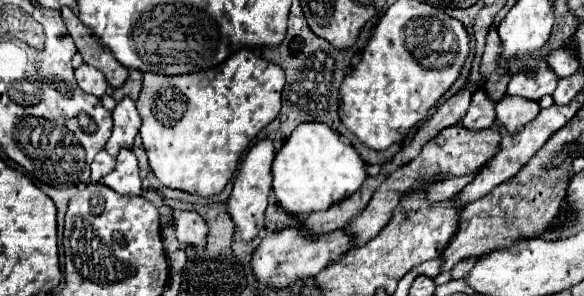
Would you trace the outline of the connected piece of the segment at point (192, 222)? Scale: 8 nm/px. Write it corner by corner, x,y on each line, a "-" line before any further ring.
182,211
176,215
176,239
182,245
192,245
202,249
208,237
206,221
194,211

